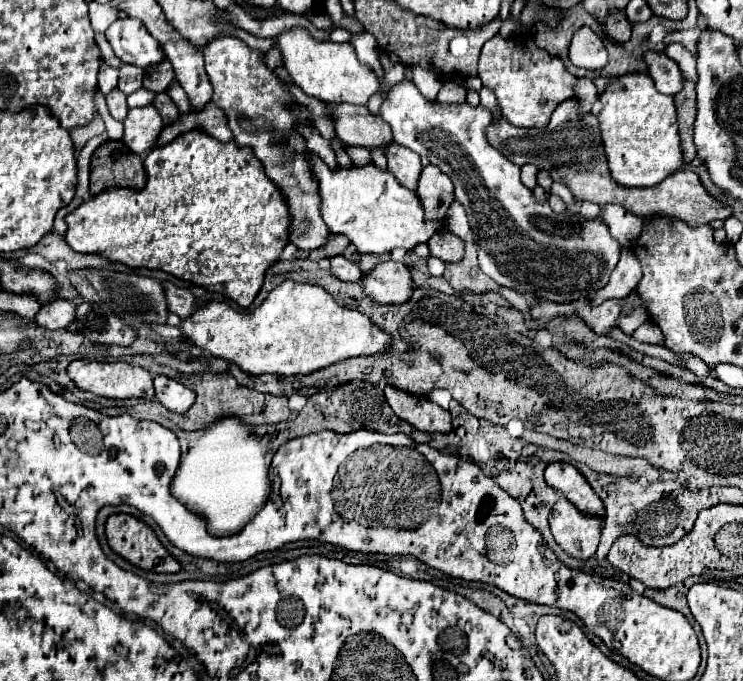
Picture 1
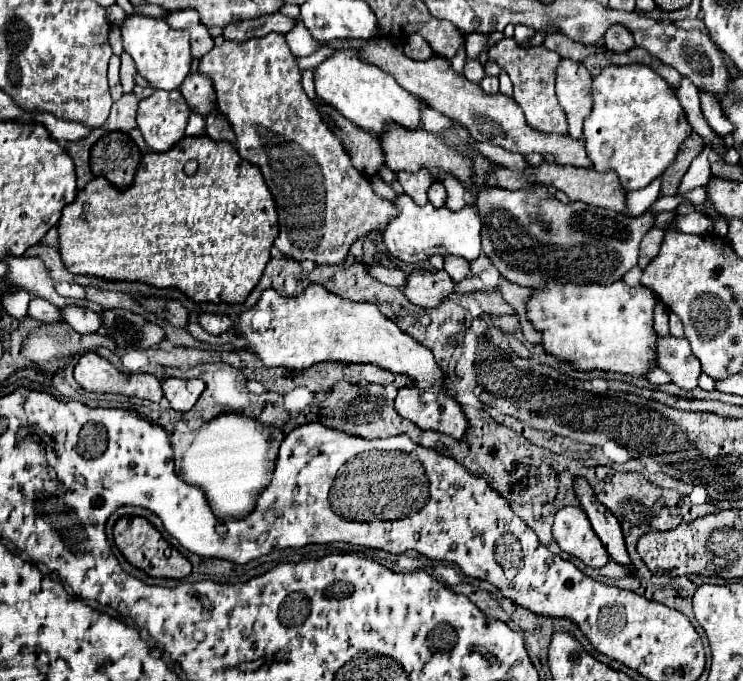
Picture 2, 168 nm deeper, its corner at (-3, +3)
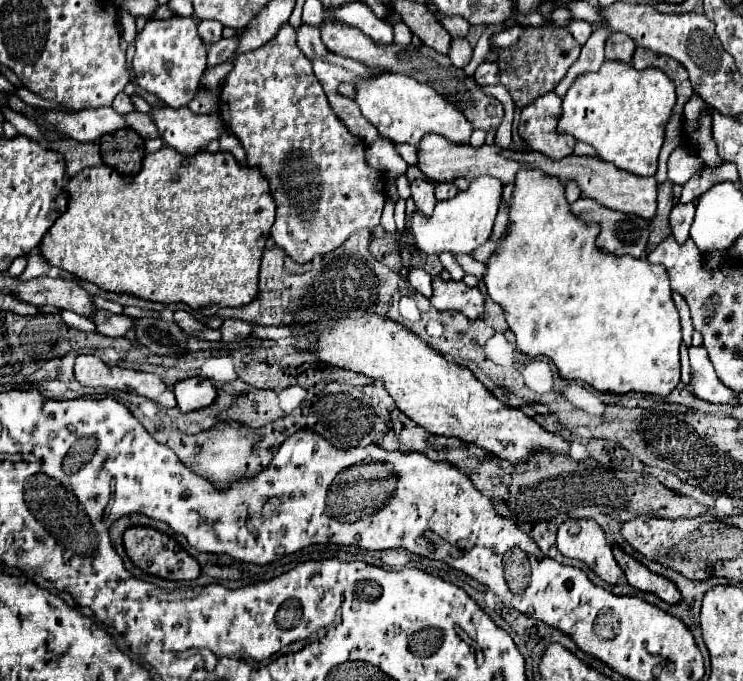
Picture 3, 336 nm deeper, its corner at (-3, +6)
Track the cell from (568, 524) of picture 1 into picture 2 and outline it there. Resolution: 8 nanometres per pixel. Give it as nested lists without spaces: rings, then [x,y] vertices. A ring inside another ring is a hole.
[[[565,506],[555,514],[553,538],[561,550],[583,560],[591,568],[601,568],[609,560],[603,542],[597,538],[587,514],[579,506]]]

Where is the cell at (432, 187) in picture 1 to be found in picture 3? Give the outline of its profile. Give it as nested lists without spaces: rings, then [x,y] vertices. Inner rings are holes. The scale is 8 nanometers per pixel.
[[[439,183],[439,185],[435,187],[435,197],[437,197],[437,201],[447,201],[447,199],[455,197],[457,191],[459,191],[459,189],[457,189],[453,183]]]

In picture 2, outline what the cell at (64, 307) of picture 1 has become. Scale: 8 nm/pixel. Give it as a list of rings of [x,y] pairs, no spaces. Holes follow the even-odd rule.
[[[63,306],[61,310],[61,320],[65,324],[69,324],[73,330],[77,330],[79,334],[89,334],[89,332],[97,332],[101,326],[101,318],[97,312],[83,308],[83,306]]]

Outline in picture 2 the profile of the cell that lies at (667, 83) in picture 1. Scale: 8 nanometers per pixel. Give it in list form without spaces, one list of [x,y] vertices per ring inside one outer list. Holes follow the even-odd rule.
[[[681,78],[681,84],[675,88],[675,96],[679,98],[681,102],[681,108],[685,110],[685,116],[687,116],[687,122],[693,130],[697,130],[699,136],[705,138],[705,142],[711,142],[713,144],[713,150],[719,150],[723,152],[725,150],[725,144],[723,140],[709,128],[709,124],[705,122],[703,114],[701,114],[701,108],[699,108],[699,96],[697,96],[697,88],[689,82],[689,78]]]

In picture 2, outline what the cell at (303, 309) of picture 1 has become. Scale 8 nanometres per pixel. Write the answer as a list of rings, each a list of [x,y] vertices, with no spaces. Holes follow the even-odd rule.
[[[321,284],[307,286],[299,296],[285,298],[277,294],[273,288],[263,290],[261,300],[251,308],[239,314],[239,326],[233,328],[239,336],[239,340],[245,342],[245,348],[253,352],[265,366],[283,366],[289,370],[305,370],[319,362],[363,362],[363,364],[377,364],[389,372],[407,374],[411,376],[417,386],[413,388],[399,388],[399,394],[395,398],[395,410],[415,422],[421,430],[435,430],[449,434],[453,438],[461,438],[467,430],[465,416],[461,412],[461,406],[455,398],[445,396],[441,390],[443,372],[433,360],[433,354],[429,348],[421,346],[417,340],[413,340],[409,334],[401,332],[395,322],[391,322],[387,316],[379,312],[375,304],[355,304],[343,298],[337,298],[335,294],[329,294]]]

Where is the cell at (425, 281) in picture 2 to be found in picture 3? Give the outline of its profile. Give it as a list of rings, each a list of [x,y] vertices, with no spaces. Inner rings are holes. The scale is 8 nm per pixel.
[[[433,277],[433,297],[431,303],[439,311],[459,311],[471,319],[481,319],[485,315],[485,297],[479,287],[467,287],[463,281],[443,281]]]

